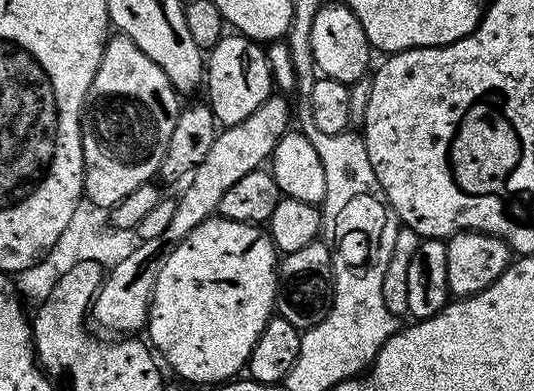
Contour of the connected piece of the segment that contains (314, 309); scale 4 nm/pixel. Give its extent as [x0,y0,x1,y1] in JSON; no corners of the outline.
[275,241,332,333]

